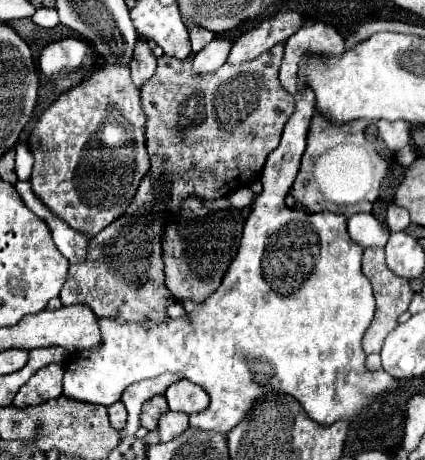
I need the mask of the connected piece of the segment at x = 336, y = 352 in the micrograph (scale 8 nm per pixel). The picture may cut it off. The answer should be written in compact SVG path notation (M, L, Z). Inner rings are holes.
M313 20L305 22L285 42L285 56L279 68L279 80L281 86L289 94L293 94L295 112L285 124L281 144L269 154L269 160L265 162L265 168L261 172L263 192L255 198L251 214L245 222L237 258L233 258L233 266L229 266L229 274L225 274L225 282L221 282L209 302L183 302L189 314L187 320L169 320L161 326L153 326L153 330L145 330L143 326L133 324L119 326L117 322L101 318L101 350L75 352L67 356L63 396L77 398L81 402L111 406L113 402L119 402L125 388L135 382L165 372L181 372L191 382L203 386L211 396L211 406L205 412L189 416L191 426L199 430L217 432L227 438L229 430L233 430L255 406L255 402L271 390L279 394L289 394L305 408L311 420L321 426L331 426L339 420L357 420L363 410L369 408L371 402L375 402L387 392L393 392L399 386L399 382L383 368L369 370L365 366L367 356L361 348L361 338L373 320L375 298L371 292L371 282L361 272L363 250L347 234L347 218L341 214L309 214L307 222L291 222L291 208L287 208L285 204L285 198L298 175L301 157L307 146L307 132L315 114L313 90L297 80L299 60L305 54L337 56L343 52L345 40L337 34L337 30L333 26Z

